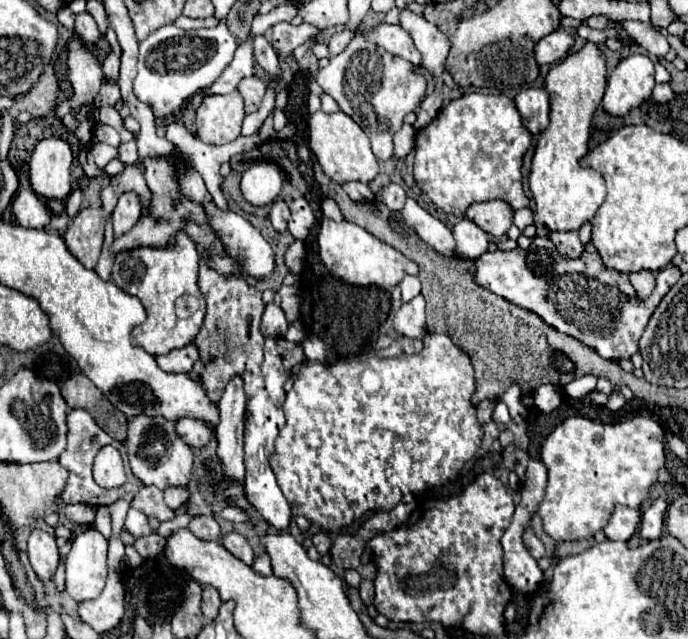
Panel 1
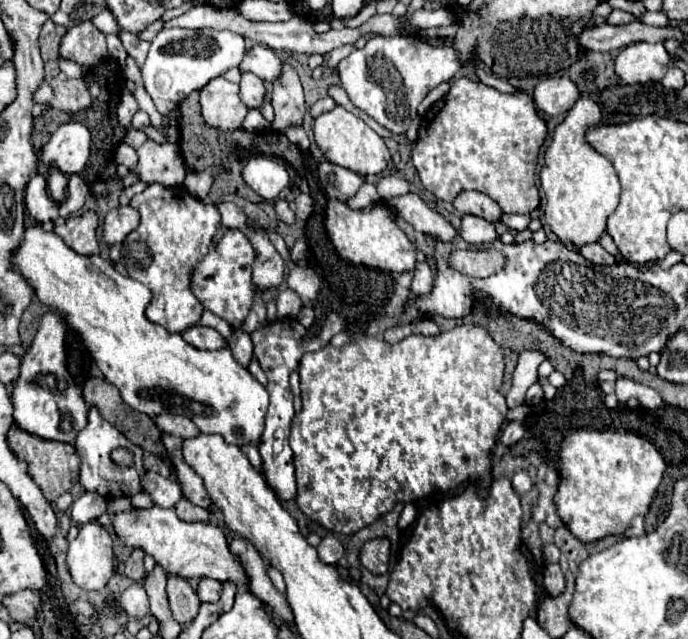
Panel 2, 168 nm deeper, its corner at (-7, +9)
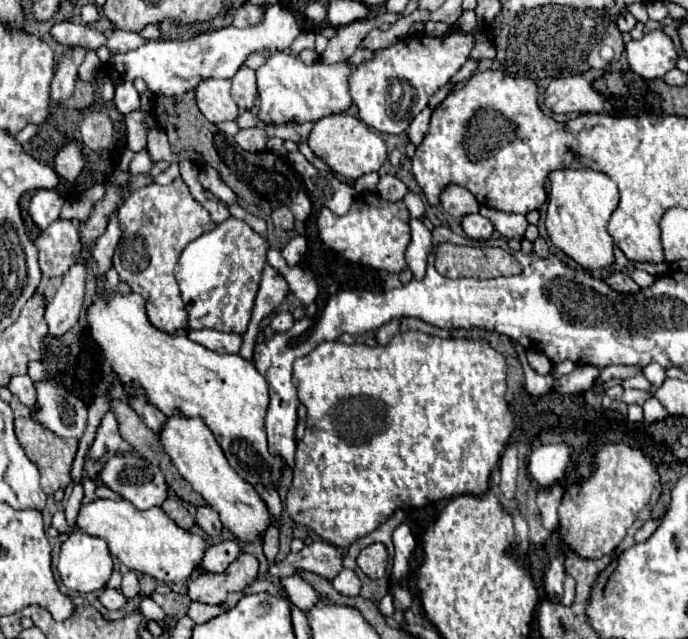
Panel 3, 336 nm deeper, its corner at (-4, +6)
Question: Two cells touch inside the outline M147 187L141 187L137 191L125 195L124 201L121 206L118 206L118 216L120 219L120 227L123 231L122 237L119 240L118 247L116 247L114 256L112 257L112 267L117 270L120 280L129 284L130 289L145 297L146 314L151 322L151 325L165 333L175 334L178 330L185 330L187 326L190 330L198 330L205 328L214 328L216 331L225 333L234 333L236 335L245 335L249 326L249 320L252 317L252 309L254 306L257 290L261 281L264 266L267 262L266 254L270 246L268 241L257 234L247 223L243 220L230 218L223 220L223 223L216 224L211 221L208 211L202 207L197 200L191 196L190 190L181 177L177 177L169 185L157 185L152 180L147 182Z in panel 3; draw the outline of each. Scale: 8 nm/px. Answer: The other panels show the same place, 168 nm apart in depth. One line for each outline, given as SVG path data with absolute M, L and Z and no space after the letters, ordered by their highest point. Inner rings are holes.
M181 177L169 185L157 185L152 180L147 183L147 187L141 187L131 195L129 191L121 206L117 207L123 233L112 257L112 267L133 292L145 297L146 314L151 325L165 333L175 334L188 326L187 309L174 274L180 252L192 240L212 231L217 224L191 196Z
M233 217L223 220L212 231L184 247L174 274L187 309L190 330L214 328L216 331L245 335L269 248L263 236L243 220Z

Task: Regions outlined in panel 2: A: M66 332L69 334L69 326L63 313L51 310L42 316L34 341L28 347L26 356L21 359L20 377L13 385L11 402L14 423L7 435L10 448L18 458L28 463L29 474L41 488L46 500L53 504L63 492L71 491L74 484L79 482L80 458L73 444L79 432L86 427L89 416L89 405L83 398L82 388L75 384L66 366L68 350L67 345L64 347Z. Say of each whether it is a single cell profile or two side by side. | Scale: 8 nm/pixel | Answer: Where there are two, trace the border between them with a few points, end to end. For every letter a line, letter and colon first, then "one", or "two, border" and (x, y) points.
A: two, border (14, 423), (26, 431), (45, 439), (56, 439), (72, 444)

